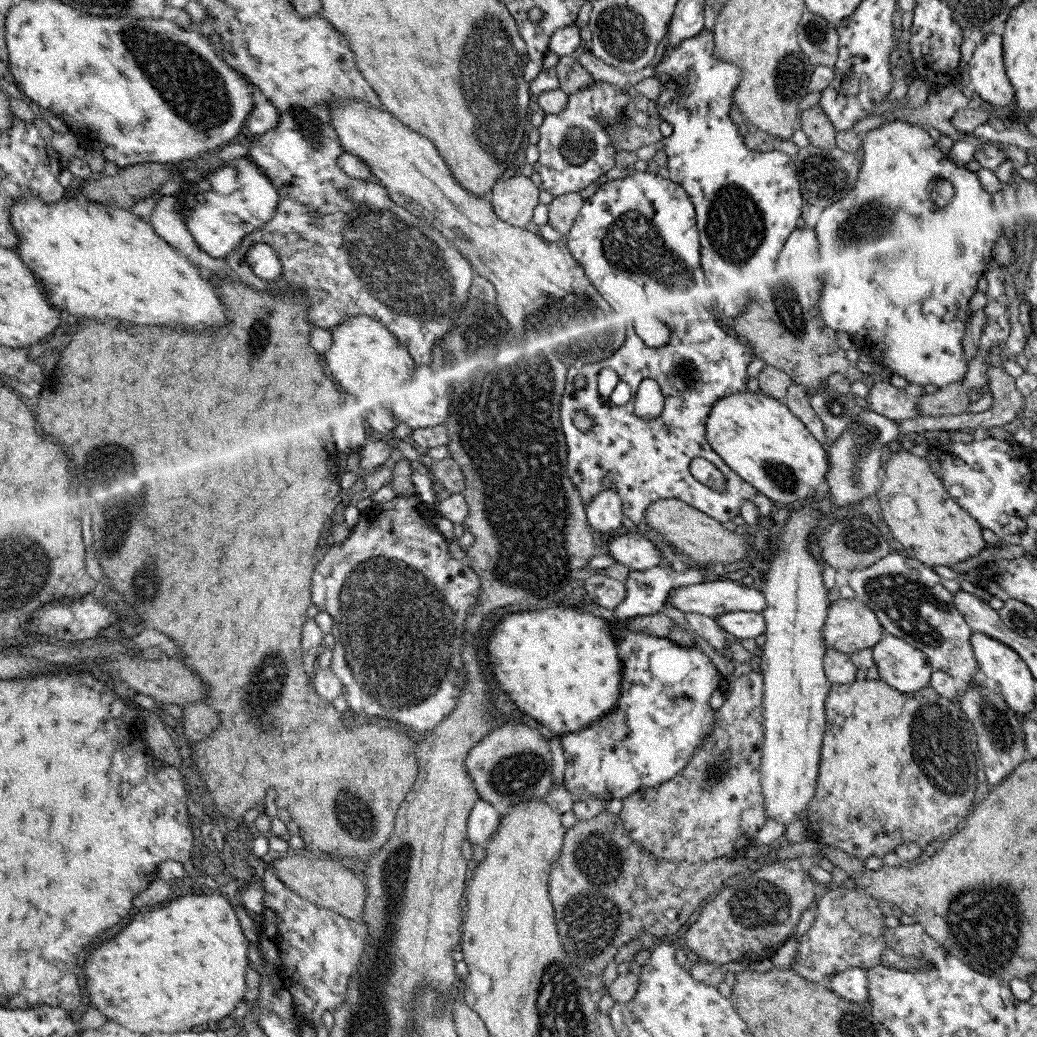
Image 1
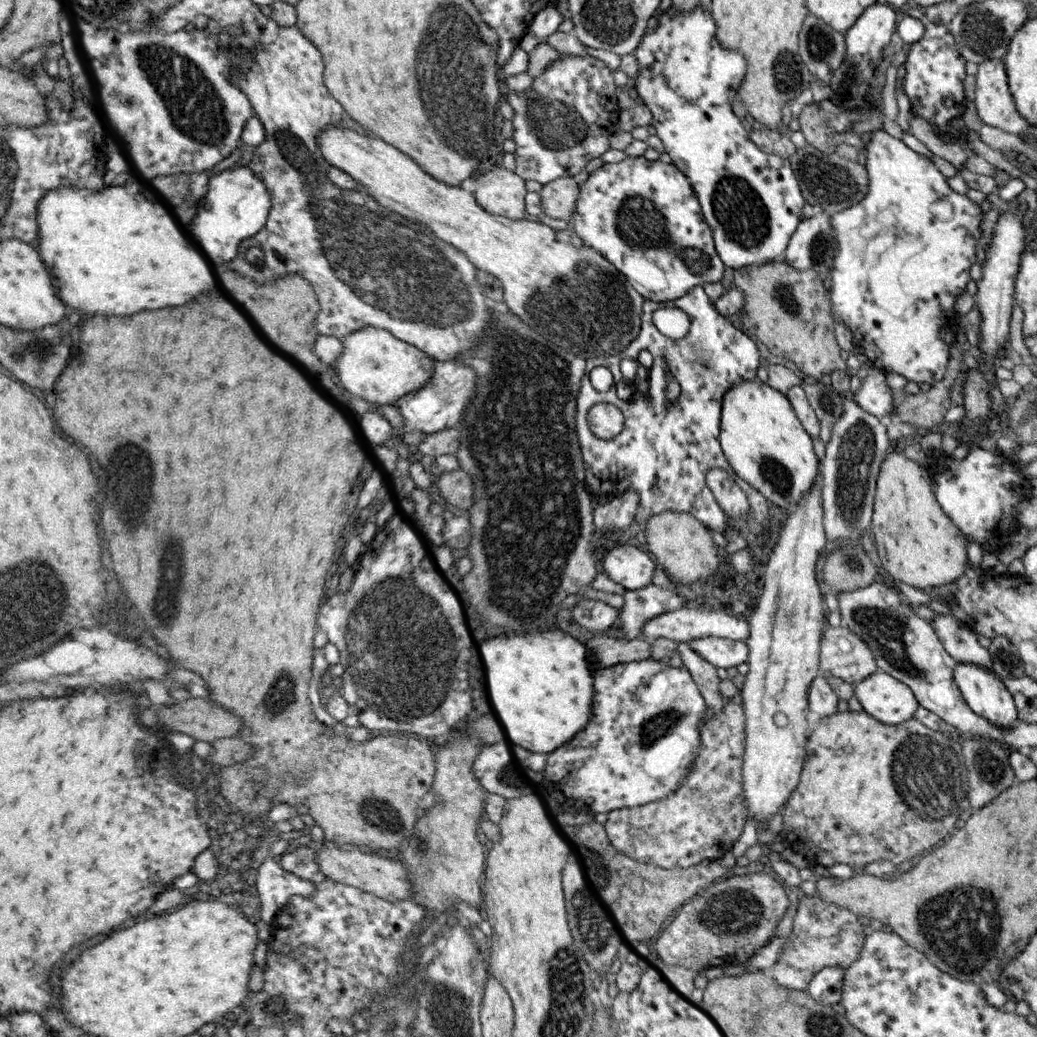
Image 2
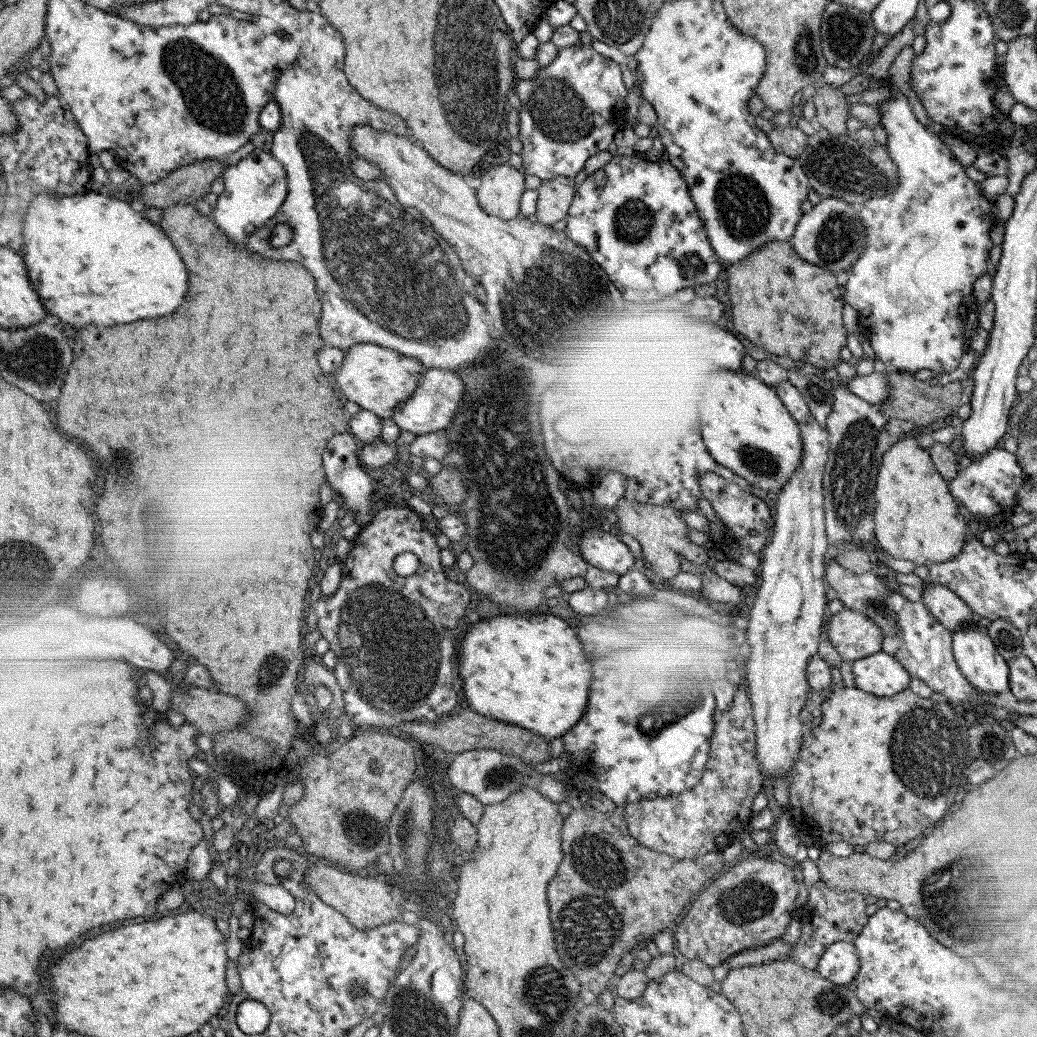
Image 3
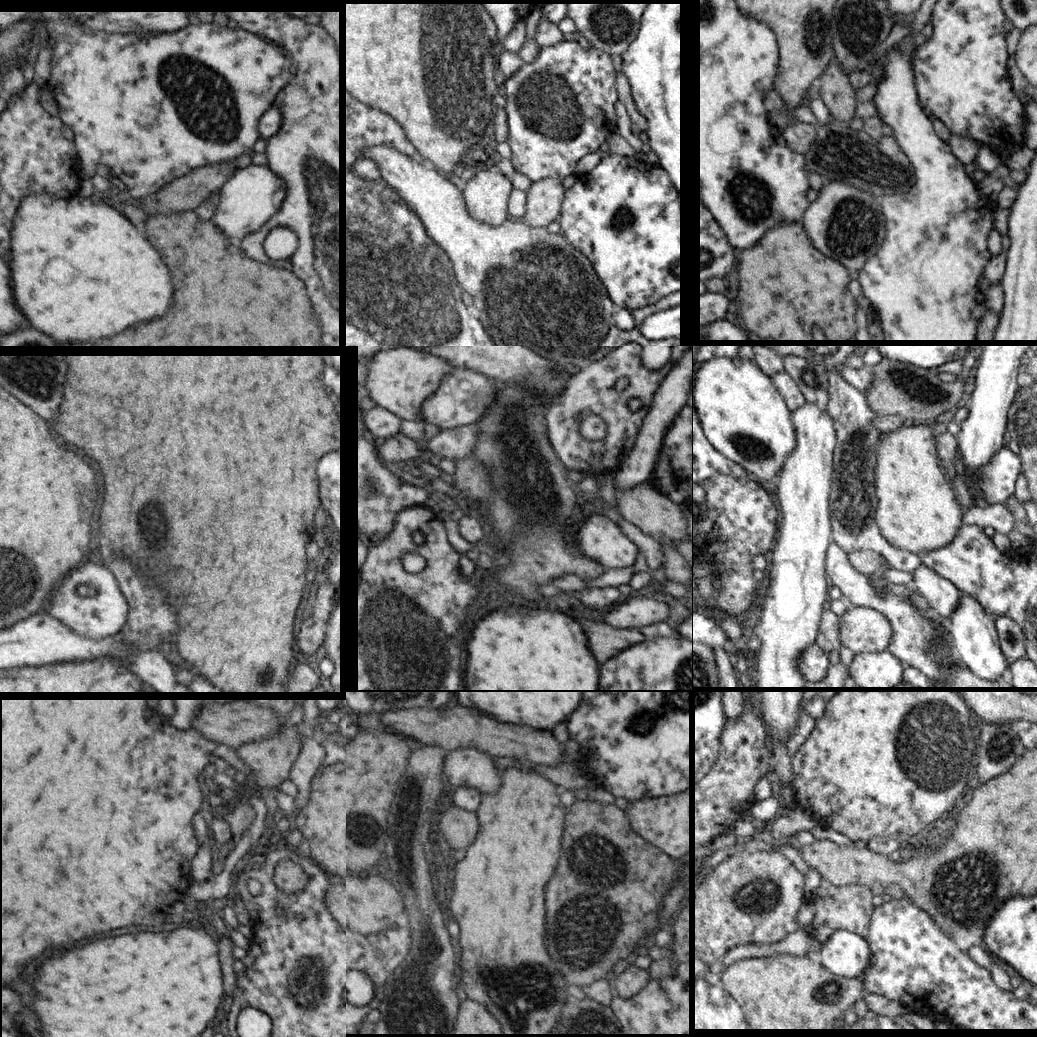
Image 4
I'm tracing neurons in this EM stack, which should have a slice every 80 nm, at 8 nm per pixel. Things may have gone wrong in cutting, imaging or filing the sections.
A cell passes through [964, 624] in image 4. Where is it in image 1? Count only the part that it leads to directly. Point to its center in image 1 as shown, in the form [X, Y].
[996, 661]

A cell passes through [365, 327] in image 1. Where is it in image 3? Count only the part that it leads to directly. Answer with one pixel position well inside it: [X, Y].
[374, 378]

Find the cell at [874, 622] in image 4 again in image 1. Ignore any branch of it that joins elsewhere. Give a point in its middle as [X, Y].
[850, 625]

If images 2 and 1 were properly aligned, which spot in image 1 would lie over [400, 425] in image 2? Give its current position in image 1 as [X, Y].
[403, 417]

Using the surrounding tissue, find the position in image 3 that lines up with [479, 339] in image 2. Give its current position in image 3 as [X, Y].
[456, 345]

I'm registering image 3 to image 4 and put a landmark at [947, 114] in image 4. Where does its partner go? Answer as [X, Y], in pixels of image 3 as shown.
[939, 120]

